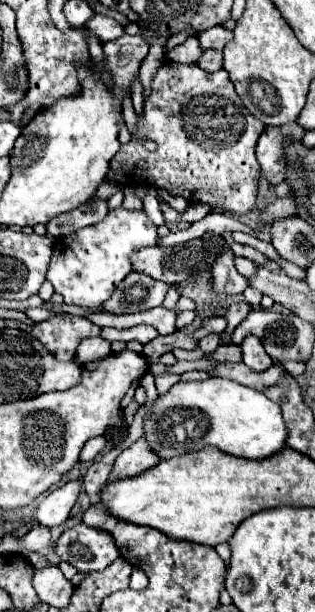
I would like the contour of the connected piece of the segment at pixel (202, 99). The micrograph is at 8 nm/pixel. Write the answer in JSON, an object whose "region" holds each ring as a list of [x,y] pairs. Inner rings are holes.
{"region":[[[167,61],[163,63],[153,81],[151,81],[151,95],[145,99],[145,105],[143,105],[143,113],[137,115],[137,127],[135,127],[135,133],[131,135],[131,141],[127,145],[121,145],[121,149],[117,151],[117,155],[111,159],[111,165],[109,165],[109,173],[107,173],[107,181],[113,181],[113,183],[119,183],[119,185],[133,185],[133,187],[139,187],[139,185],[149,185],[153,183],[157,189],[167,189],[171,195],[179,195],[183,199],[187,199],[189,203],[205,203],[209,205],[211,209],[223,209],[227,213],[231,213],[233,217],[241,217],[241,215],[247,215],[251,209],[255,209],[255,199],[257,199],[257,181],[259,181],[259,163],[255,159],[255,145],[257,145],[257,139],[259,135],[263,133],[265,125],[261,121],[257,121],[253,115],[249,115],[249,111],[241,105],[241,99],[237,99],[237,93],[233,89],[233,83],[229,81],[229,75],[225,75],[225,71],[203,71],[201,67],[197,65],[187,65],[187,63],[173,63],[173,61]],[[145,141],[155,141],[157,143],[157,149],[151,153],[149,149],[145,149]]]}

